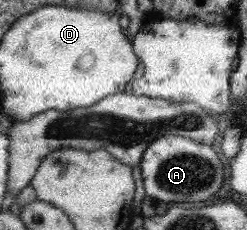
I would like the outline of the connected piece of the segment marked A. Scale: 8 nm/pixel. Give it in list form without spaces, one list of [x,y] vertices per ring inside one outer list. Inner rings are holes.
[[[163,135],[148,144],[139,163],[145,196],[158,201],[205,201],[223,185],[223,167],[209,145],[176,135]]]

